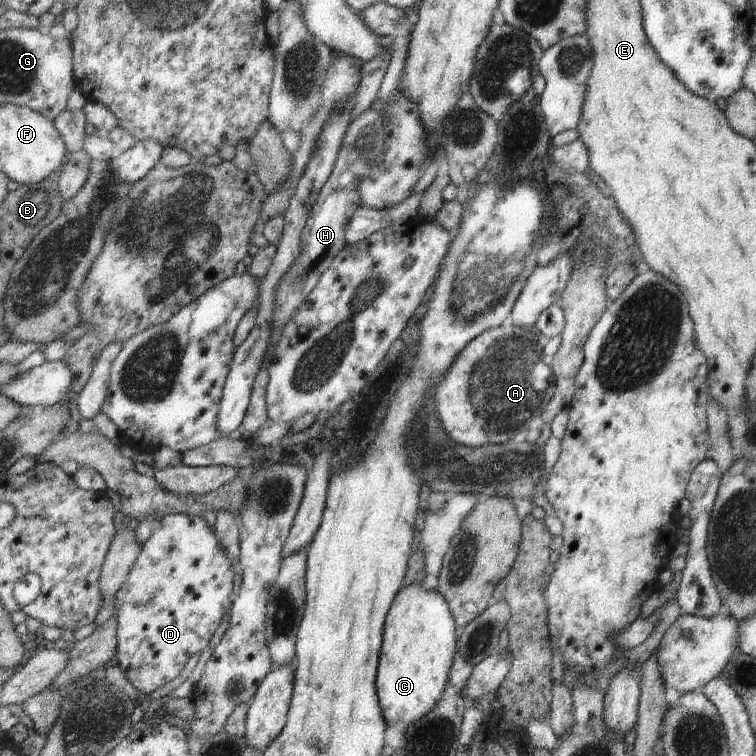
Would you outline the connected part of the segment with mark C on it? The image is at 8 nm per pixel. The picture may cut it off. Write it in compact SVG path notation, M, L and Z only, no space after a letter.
M422 581L404 584L391 605L386 617L377 678L377 694L381 706L385 706L385 722L403 733L431 714L441 702L461 640L457 637L451 604L441 592L423 588Z

